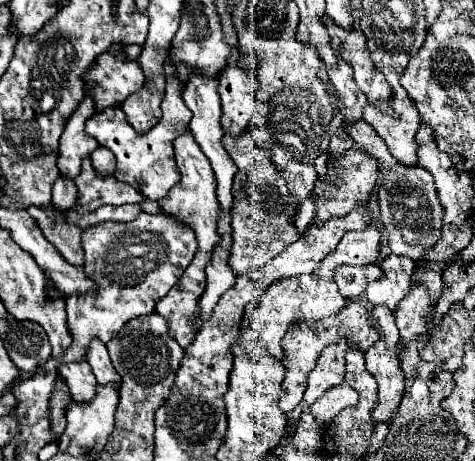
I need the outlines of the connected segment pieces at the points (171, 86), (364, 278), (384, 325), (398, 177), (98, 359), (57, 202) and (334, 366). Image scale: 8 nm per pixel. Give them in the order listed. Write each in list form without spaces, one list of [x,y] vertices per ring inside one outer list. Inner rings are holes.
[[[167,57],[163,65],[166,77],[165,95],[163,95],[163,103],[161,110],[163,117],[161,121],[149,129],[147,133],[137,133],[125,119],[125,113],[121,111],[119,105],[111,105],[99,113],[95,113],[91,119],[85,121],[85,133],[95,137],[99,141],[99,145],[111,149],[117,157],[117,171],[115,177],[133,185],[137,191],[141,189],[141,193],[147,199],[161,199],[163,195],[167,195],[167,191],[171,187],[175,187],[181,179],[181,173],[175,165],[175,155],[173,155],[173,139],[175,135],[185,133],[185,129],[189,126],[192,118],[191,111],[185,105],[181,97],[182,86],[175,77],[175,67]]]
[[[369,263],[369,265],[341,265],[335,271],[335,283],[341,291],[341,295],[345,299],[353,299],[353,297],[361,297],[365,287],[379,279],[381,275],[381,267],[377,263]]]
[[[375,305],[371,313],[371,321],[379,333],[379,341],[365,351],[365,361],[367,361],[369,373],[377,379],[377,385],[379,385],[379,405],[373,411],[373,421],[377,425],[379,421],[389,421],[399,407],[399,399],[403,395],[403,371],[399,367],[399,357],[397,357],[399,329],[395,325],[395,315],[385,305]]]
[[[363,119],[349,123],[345,127],[347,135],[353,139],[353,149],[365,151],[377,161],[379,167],[379,219],[389,235],[389,247],[395,255],[407,255],[415,263],[423,263],[427,251],[439,241],[443,227],[443,205],[437,197],[437,189],[433,183],[433,175],[419,165],[403,165],[399,163],[383,143],[383,139],[375,133],[369,123]]]
[[[93,339],[91,345],[87,347],[87,361],[93,369],[93,375],[97,377],[97,383],[121,383],[119,373],[113,369],[109,353],[107,353],[107,345],[101,339]]]
[[[59,177],[52,187],[52,203],[60,211],[67,211],[76,203],[77,187],[73,180]]]
[[[341,339],[337,343],[331,343],[323,349],[321,357],[317,359],[315,369],[309,375],[309,385],[303,397],[303,403],[295,407],[289,415],[289,425],[295,425],[301,411],[307,409],[319,395],[323,395],[329,387],[343,381],[345,375],[345,351],[347,351],[347,339]]]

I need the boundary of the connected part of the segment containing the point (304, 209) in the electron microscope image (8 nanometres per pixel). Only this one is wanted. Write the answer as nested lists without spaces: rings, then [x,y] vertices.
[[[309,198],[307,201],[301,203],[299,215],[295,217],[295,226],[297,227],[298,233],[305,233],[311,224],[311,219],[313,219],[313,201]]]

